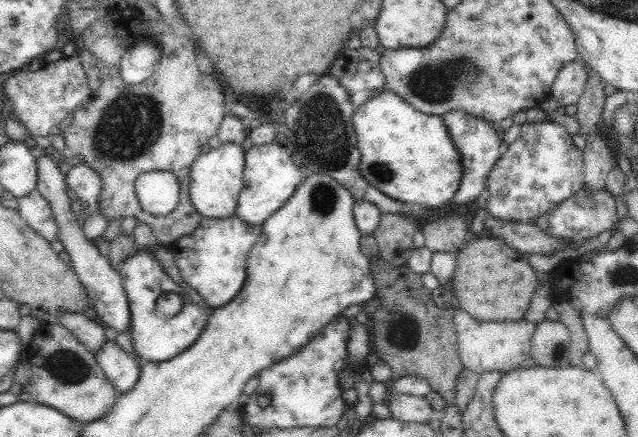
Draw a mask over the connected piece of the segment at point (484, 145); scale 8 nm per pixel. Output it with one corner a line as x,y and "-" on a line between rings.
450,110
440,114
444,125
448,129
450,139
454,141
456,151
460,153
460,163
462,163
462,178
453,201
456,204
467,204
476,201
482,189
486,188
486,182
490,171
500,158
503,141
501,140
501,129
491,122
472,116
463,110

